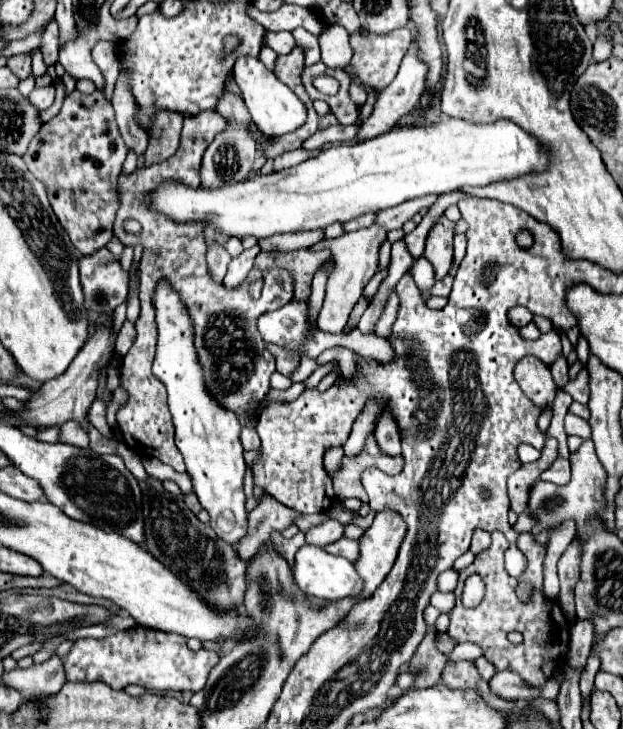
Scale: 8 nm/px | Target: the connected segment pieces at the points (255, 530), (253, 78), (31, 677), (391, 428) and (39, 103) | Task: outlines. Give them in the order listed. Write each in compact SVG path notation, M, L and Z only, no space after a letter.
M263 494L257 507L248 514L247 534L235 544L237 554L243 560L253 558L253 552L257 552L257 546L261 546L265 538L269 538L271 530L283 532L299 516L301 514L297 510L283 506L269 494Z
M239 56L235 66L233 66L233 76L235 76L235 82L237 82L239 90L241 90L241 96L245 98L245 104L247 104L247 108L251 112L253 122L257 124L257 128L263 134L281 136L281 134L297 130L305 122L307 112L305 112L303 102L269 68L265 68L265 64L259 58L255 58L255 56Z
M51 656L43 664L33 664L31 668L3 672L1 676L1 682L9 682L9 686L21 690L23 700L45 694L57 694L65 680L65 668L59 656Z
M381 414L373 436L375 436L379 448L381 448L387 456L399 456L399 454L401 454L399 430L397 430L397 424L393 422L393 416L391 416L391 414Z
M53 84L37 86L37 88L33 88L33 92L29 94L29 100L31 100L39 110L47 110L47 108L53 104L53 98L55 98L55 88L53 88Z

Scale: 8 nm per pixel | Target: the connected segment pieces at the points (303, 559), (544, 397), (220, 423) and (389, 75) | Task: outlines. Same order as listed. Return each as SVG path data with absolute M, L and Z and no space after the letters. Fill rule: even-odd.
M305 544L297 550L295 554L295 564L293 564L293 574L295 574L295 584L309 596L317 596L323 600L337 600L345 596L353 596L361 592L361 578L355 572L353 564L341 556L333 556L325 552L323 548Z
M525 356L515 366L515 380L527 398L531 398L541 410L551 410L557 386L551 378L549 366L535 356Z
M161 278L153 290L153 308L159 330L153 374L165 384L169 394L169 410L175 424L175 444L185 458L187 472L193 480L193 492L211 516L209 526L217 532L221 540L235 544L237 538L245 534L247 518L243 494L245 460L239 440L239 416L221 406L217 398L207 390L205 370L199 362L195 348L193 320L185 302L181 300L181 294L177 294L177 290L165 278Z
M399 28L399 30L393 30L389 34L369 34L365 30L359 30L357 34L353 34L349 38L349 42L351 42L351 48L353 48L351 68L355 70L355 76L359 78L359 82L365 88L381 92L397 76L399 64L401 64L405 52L409 48L409 42L411 42L411 34L409 34L409 28Z

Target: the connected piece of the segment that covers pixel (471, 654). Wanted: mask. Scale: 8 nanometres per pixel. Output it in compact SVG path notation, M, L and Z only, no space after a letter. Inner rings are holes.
M467 642L467 644L457 644L447 658L449 658L449 662L451 660L459 662L459 660L475 660L479 656L481 656L481 650L477 650L477 646L473 646L471 642Z

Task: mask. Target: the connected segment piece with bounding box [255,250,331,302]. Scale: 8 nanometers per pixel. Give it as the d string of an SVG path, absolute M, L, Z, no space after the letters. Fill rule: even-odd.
M329 250L309 252L259 252L255 258L255 268L273 270L285 268L293 278L293 302L307 302L311 296L311 280L317 268L329 258Z

